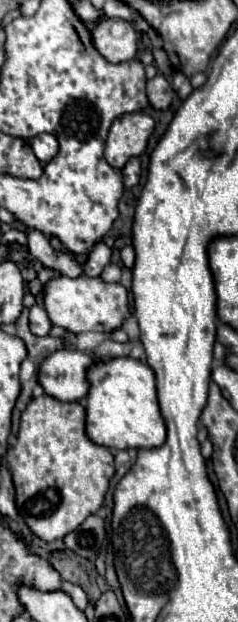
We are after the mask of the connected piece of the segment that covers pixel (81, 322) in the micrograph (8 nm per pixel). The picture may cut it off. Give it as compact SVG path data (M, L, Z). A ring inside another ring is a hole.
M55 277L45 287L45 311L53 325L63 327L71 333L113 333L131 317L127 289L121 283L105 283L99 277Z

